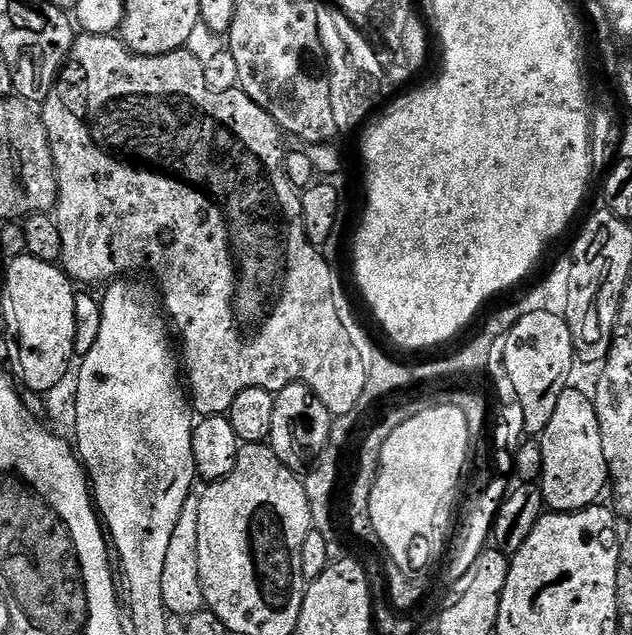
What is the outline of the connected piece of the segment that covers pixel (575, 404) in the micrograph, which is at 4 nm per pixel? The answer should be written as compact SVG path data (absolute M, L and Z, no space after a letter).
M575 386L565 388L539 441L543 466L538 488L543 492L545 505L553 512L580 512L583 508L593 507L610 484L606 454L602 450L600 419L593 397L579 392Z

